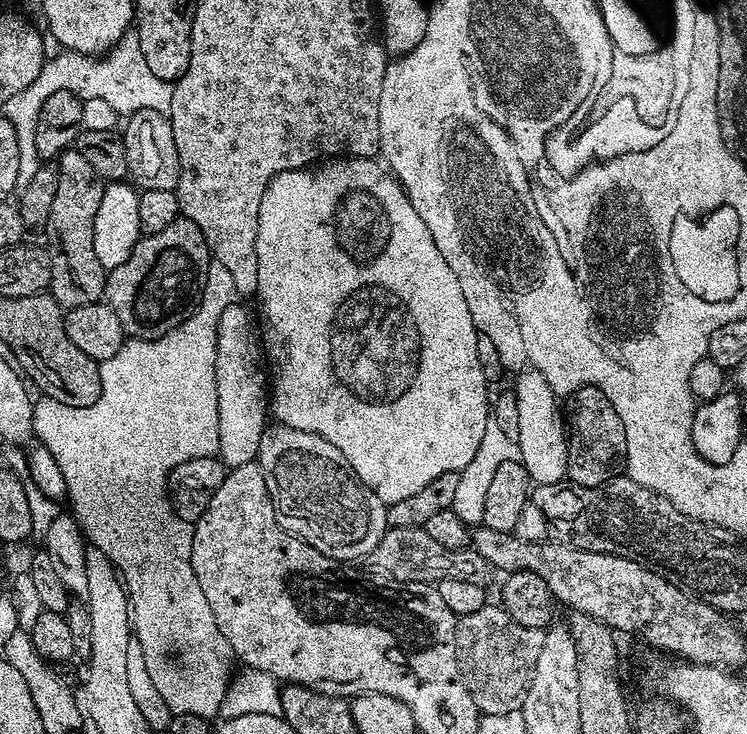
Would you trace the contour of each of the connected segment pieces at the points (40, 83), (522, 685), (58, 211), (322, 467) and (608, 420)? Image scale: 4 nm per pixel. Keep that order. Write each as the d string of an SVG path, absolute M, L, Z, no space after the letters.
M128 31L113 48L109 48L103 58L84 56L80 52L67 50L59 53L61 56L45 59L42 70L26 90L14 94L2 106L2 114L14 126L18 134L20 161L18 162L17 189L22 189L34 178L40 169L42 159L35 149L35 130L37 129L38 114L42 104L50 94L58 90L72 91L76 97L85 101L90 98L102 98L102 102L110 102L117 114L131 114L138 110L154 110L167 113L172 101L173 85L162 78L154 78L150 66L146 66L146 58L142 58L142 46L138 42L138 34Z
M486 606L478 614L459 617L454 628L454 651L464 685L480 713L510 714L524 707L545 629L522 626L503 607L495 607Z
M75 150L63 151L58 163L58 190L42 232L48 235L46 251L52 271L50 295L67 310L97 303L104 296L106 270L94 255L94 214L98 214L105 181L94 174L94 166L90 166L90 162Z
M277 423L275 427L265 427L258 463L262 470L262 478L266 478L266 490L276 511L276 521L291 536L305 540L310 546L314 546L314 550L326 554L332 560L363 561L370 554L370 550L378 546L382 534L389 529L388 509L382 498L378 498L374 490L367 488L355 476L342 450L338 450L338 446L330 446L326 438L310 434L306 430L294 430L281 423Z
M580 387L564 404L568 439L567 481L583 488L604 485L619 475L626 459L626 432L613 403L597 387Z

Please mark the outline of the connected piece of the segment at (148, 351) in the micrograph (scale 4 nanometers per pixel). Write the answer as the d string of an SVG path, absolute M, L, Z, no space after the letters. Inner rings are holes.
M209 263L200 298L178 327L156 340L125 339L114 358L99 361L102 394L98 402L88 408L75 408L41 395L32 406L35 439L50 450L58 470L62 470L68 487L66 500L72 503L71 515L80 525L85 541L110 558L124 581L134 640L138 648L140 644L149 682L164 699L169 713L198 714L205 718L220 716L222 698L234 675L234 657L230 642L226 642L222 630L218 630L218 622L214 622L210 602L206 602L206 594L202 594L202 586L198 586L192 569L193 525L180 519L168 487L170 474L182 462L219 453L216 335L222 310L237 300L230 270Z

